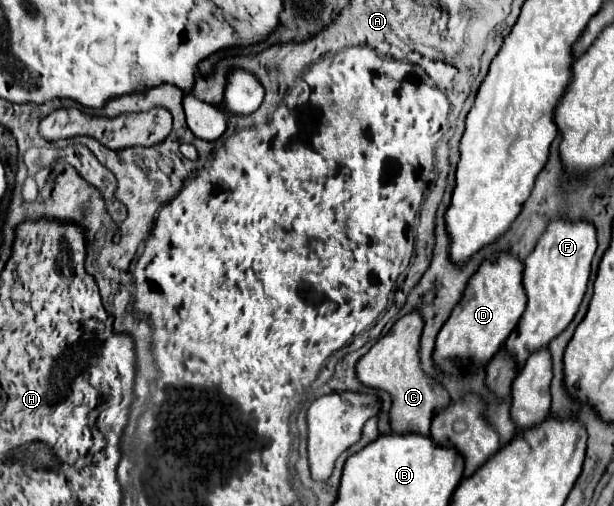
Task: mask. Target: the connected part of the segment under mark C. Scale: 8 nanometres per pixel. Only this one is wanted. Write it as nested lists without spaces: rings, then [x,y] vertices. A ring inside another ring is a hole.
[[[411,311],[403,315],[391,331],[381,337],[367,355],[363,355],[357,363],[357,377],[367,387],[383,389],[391,393],[393,407],[391,407],[391,427],[395,433],[421,433],[429,435],[429,425],[437,409],[451,403],[447,389],[435,383],[423,369],[419,359],[419,339],[421,339],[421,313]]]

